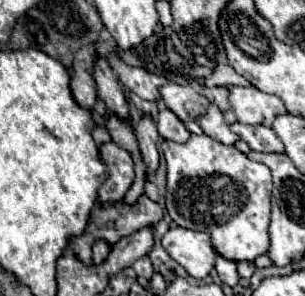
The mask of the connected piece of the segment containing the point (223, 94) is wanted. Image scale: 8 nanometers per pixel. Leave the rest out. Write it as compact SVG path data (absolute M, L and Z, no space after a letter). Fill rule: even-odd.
M201 88L199 94L203 94L211 104L219 106L221 110L229 110L229 90L227 88Z

